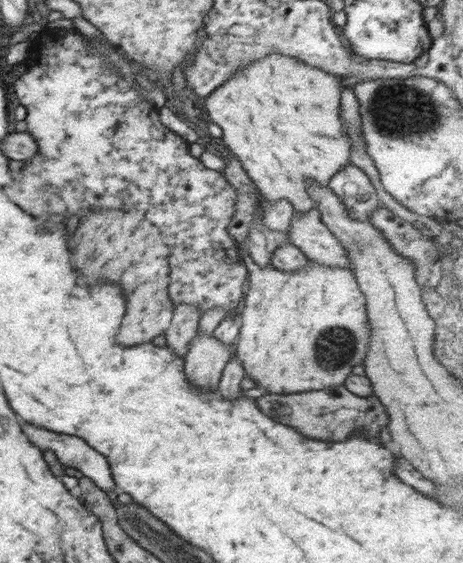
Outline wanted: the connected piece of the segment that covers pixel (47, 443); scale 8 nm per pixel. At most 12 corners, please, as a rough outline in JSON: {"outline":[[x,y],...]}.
{"outline":[[29,423],[32,445],[54,452],[62,467],[82,472],[104,491],[121,494],[108,460],[80,437]]}

